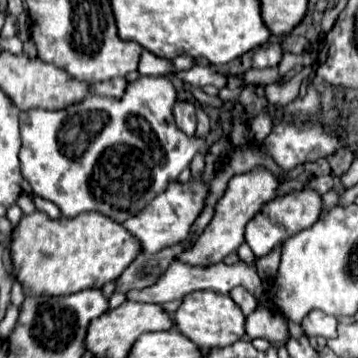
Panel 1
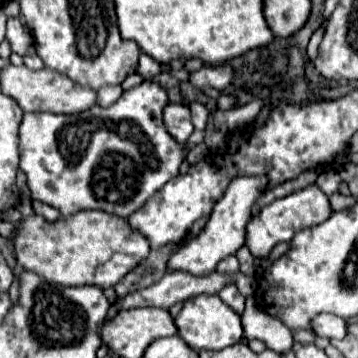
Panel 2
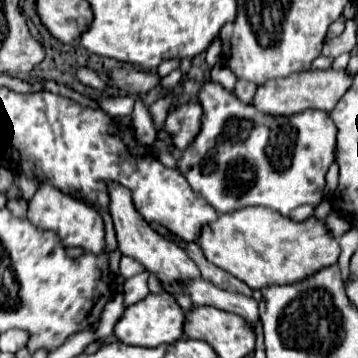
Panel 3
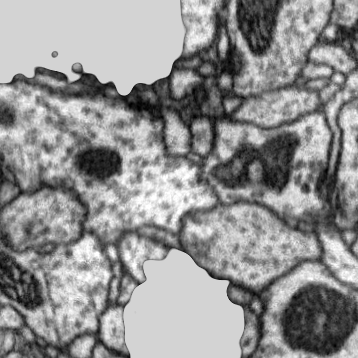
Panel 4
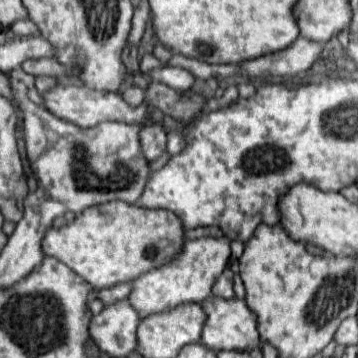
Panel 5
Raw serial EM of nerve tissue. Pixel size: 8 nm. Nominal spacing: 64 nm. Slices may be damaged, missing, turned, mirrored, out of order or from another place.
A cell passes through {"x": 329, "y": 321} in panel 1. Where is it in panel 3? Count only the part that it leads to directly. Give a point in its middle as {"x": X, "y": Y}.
{"x": 12, "y": 341}

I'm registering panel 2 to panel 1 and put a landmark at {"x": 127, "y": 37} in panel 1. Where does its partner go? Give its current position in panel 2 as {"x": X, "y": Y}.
{"x": 125, "y": 43}

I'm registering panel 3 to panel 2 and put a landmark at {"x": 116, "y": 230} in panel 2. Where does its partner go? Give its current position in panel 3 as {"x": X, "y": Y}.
{"x": 235, "y": 229}

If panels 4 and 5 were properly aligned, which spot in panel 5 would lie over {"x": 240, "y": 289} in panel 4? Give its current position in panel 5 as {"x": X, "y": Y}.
{"x": 117, "y": 285}

